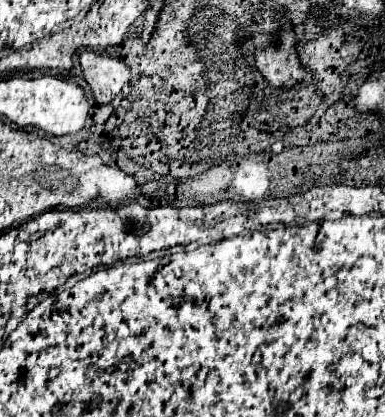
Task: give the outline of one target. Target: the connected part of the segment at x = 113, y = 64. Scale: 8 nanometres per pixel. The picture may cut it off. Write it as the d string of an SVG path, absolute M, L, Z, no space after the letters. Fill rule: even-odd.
M83 51L79 57L85 81L99 105L111 103L119 95L119 59L103 57L93 51Z

